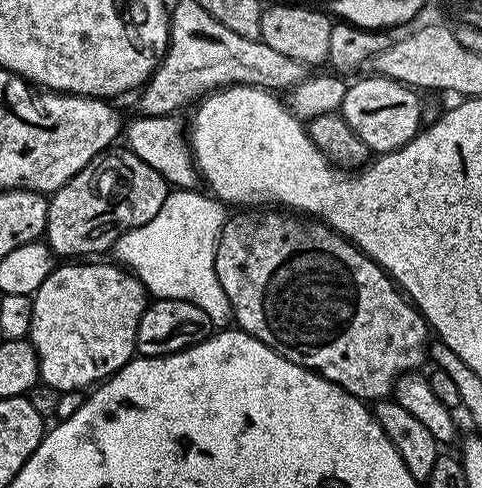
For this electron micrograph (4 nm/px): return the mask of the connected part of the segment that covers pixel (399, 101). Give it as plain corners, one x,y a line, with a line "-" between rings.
371,73
368,76
368,79
359,79
348,86
341,108
343,120
372,152
401,149
414,135
419,134
424,122
423,107
419,104
420,92
383,75

